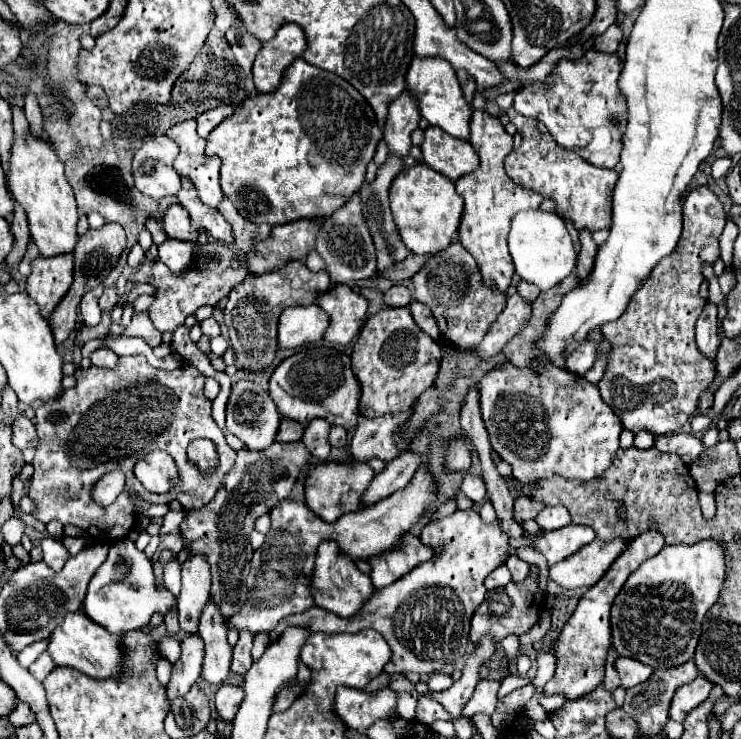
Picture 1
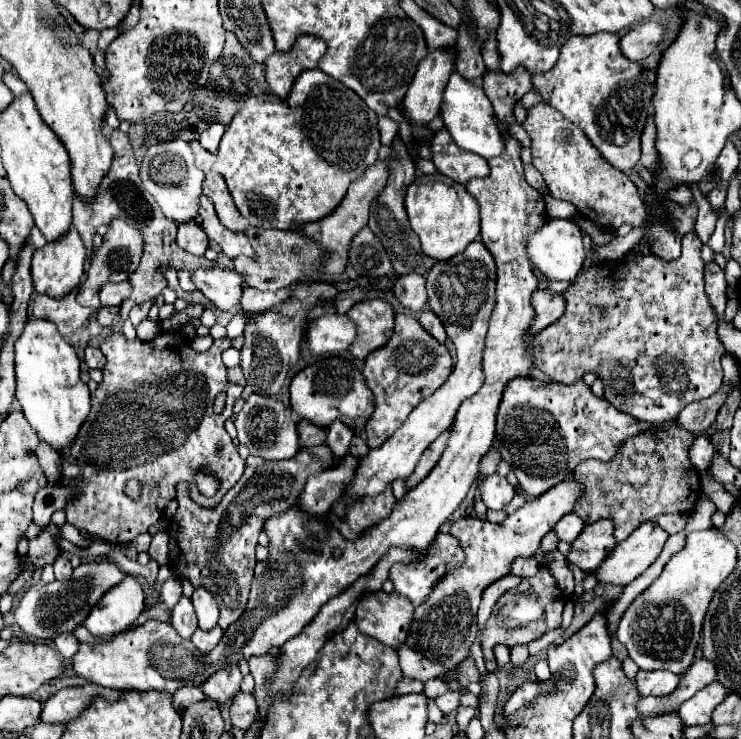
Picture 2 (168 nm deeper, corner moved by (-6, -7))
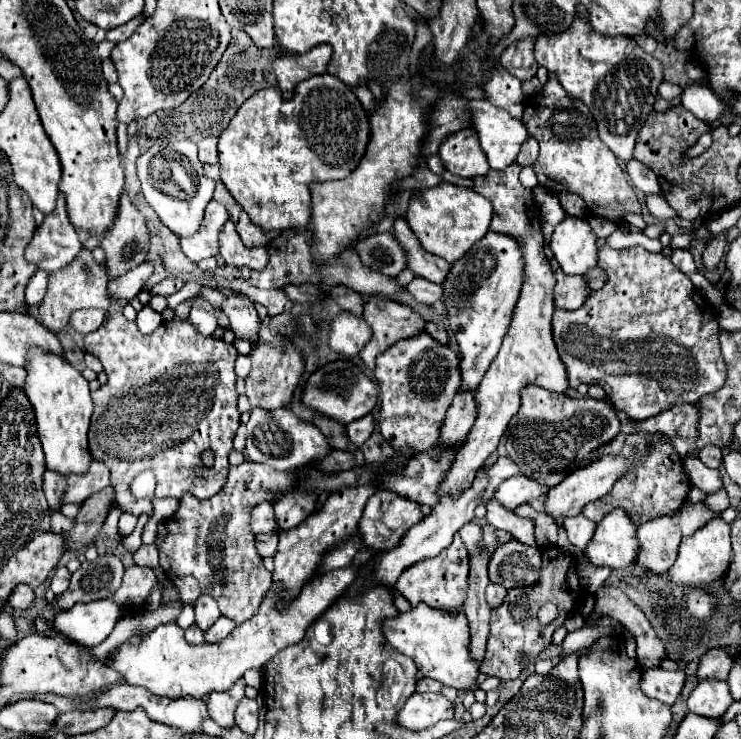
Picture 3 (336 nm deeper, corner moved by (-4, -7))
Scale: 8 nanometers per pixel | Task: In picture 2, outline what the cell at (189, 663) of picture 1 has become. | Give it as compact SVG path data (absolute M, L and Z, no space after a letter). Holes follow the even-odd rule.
M214 627L212 631L198 631L198 629L196 629L190 641L194 643L194 647L196 647L198 651L208 653L208 651L212 651L212 649L220 643L222 635L224 635L224 631L222 631L220 627Z

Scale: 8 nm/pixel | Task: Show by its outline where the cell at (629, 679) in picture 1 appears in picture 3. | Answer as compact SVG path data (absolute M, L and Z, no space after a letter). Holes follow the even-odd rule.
M666 669L644 671L642 691L646 691L646 695L650 695L652 699L658 699L664 705L672 707L684 687L684 681L686 681L684 671L666 671Z

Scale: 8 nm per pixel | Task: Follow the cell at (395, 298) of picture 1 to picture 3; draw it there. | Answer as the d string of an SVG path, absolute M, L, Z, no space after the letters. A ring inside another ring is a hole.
M416 277L412 283L406 285L406 291L420 303L424 305L434 305L436 301L442 299L442 287L428 281L428 279L422 279L422 277Z

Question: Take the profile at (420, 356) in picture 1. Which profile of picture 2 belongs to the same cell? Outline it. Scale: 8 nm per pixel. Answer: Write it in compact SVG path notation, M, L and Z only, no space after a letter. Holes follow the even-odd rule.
M396 315L394 333L390 341L372 351L364 361L364 381L368 389L374 393L374 413L366 421L366 441L368 445L380 447L410 415L410 411L428 395L432 395L444 379L452 371L452 359L446 349L446 345L438 343L424 331L424 327L418 323L412 315Z

